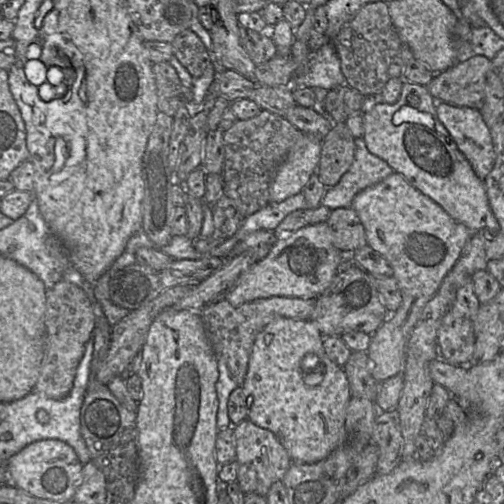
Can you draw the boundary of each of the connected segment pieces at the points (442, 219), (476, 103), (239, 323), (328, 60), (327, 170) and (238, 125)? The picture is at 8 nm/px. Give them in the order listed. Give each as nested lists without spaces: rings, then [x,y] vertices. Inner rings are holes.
[[[392,173],[388,177],[386,177],[381,182],[372,185],[361,192],[359,192],[352,201],[351,208],[355,210],[360,221],[364,227],[367,245],[374,249],[376,252],[381,254],[390,264],[393,270],[392,277],[396,280],[398,288],[402,295],[402,303],[400,307],[395,312],[388,312],[386,313],[385,321],[380,325],[380,327],[371,335],[371,342],[369,348],[367,350],[367,355],[371,362],[371,374],[374,379],[378,383],[382,383],[385,380],[397,375],[398,373],[402,372],[402,367],[404,365],[404,361],[406,358],[406,347],[407,343],[410,339],[411,333],[417,324],[425,306],[427,303],[434,297],[437,293],[443,279],[448,274],[448,272],[452,269],[452,267],[456,264],[458,259],[461,257],[468,241],[472,236],[472,231],[468,229],[464,224],[457,222],[453,218],[451,218],[448,213],[440,207],[437,203],[431,200],[428,196],[421,193],[418,189],[413,187],[402,175],[398,173]]]
[[[473,56],[452,68],[435,74],[426,86],[432,97],[457,107],[480,110],[485,101],[487,74],[491,60]]]
[[[274,296],[256,299],[234,307],[224,299],[206,307],[200,315],[217,360],[225,361],[233,380],[241,386],[247,373],[255,338],[264,327],[275,317],[310,320],[315,305],[316,299]]]
[[[332,42],[310,51],[308,72],[294,75],[290,80],[291,89],[320,87],[330,90],[344,84],[346,79],[341,71],[340,58]]]
[[[346,122],[334,123],[332,130],[322,140],[317,175],[325,187],[331,188],[335,186],[351,167],[355,158],[354,140],[355,138],[349,130]]]
[[[261,110],[250,119],[237,119],[223,132],[223,192],[233,200],[243,217],[250,216],[270,203],[269,187],[274,175],[301,135],[302,132],[285,117],[268,110]]]

